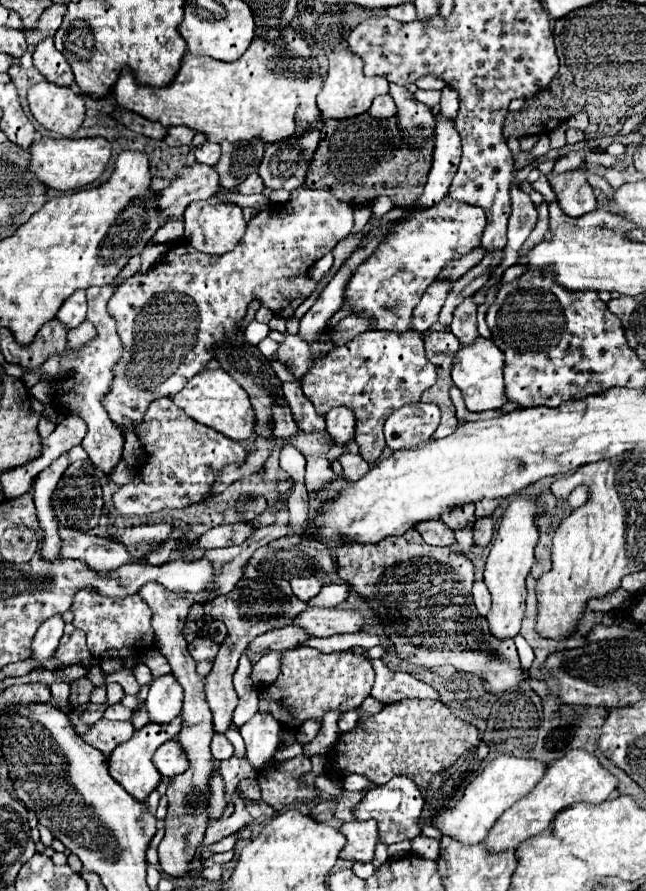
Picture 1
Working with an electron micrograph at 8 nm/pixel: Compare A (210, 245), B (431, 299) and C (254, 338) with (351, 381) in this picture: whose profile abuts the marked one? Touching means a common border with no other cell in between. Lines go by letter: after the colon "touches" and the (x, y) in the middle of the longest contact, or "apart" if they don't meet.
A: apart
B: touches (416, 331)
C: apart

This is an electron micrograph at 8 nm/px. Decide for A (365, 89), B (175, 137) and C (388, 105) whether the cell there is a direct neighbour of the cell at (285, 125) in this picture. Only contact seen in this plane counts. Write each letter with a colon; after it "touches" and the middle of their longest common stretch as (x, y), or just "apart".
A: touches (316, 98)
B: touches (185, 126)
C: apart

